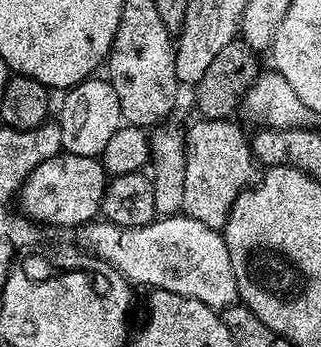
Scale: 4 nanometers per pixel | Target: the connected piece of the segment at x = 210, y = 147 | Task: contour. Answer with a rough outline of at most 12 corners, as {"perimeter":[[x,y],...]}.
{"perimeter":[[237,120],[184,131],[183,213],[221,230],[259,174]]}

